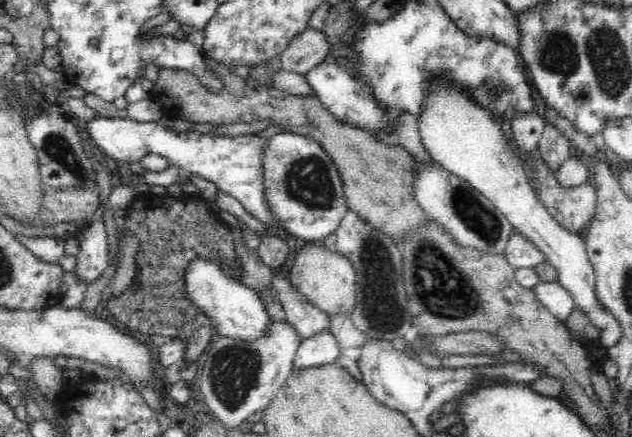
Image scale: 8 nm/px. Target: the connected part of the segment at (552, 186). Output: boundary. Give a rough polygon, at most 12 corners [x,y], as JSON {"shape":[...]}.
{"shape":[[540,159],[538,200],[574,235],[584,236],[596,216],[597,191],[584,183],[562,189]]}

